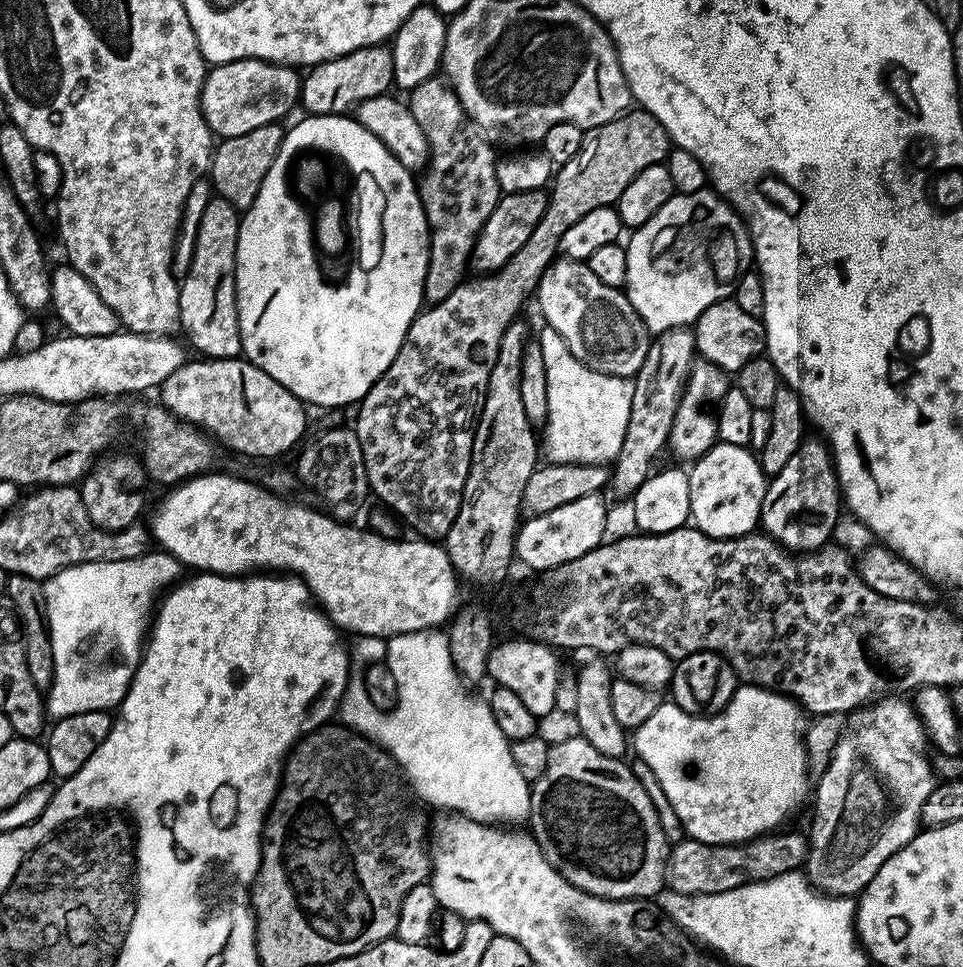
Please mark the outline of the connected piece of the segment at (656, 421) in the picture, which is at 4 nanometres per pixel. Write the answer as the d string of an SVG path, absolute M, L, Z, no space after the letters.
M672 327L657 333L649 343L647 361L633 377L634 395L630 402L630 419L622 447L610 470L610 488L615 494L629 499L638 486L651 475L654 458L667 447L670 426L680 404L689 370L696 360L695 333L687 327Z

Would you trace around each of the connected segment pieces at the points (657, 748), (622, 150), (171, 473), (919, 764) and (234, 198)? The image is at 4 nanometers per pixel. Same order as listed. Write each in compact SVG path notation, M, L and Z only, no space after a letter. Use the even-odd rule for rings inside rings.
M744 684L737 687L736 692L730 698L730 702L721 712L709 714L707 716L691 716L686 710L679 708L677 704L671 702L661 702L658 710L642 722L634 730L634 752L650 770L654 770L654 778L666 790L666 798L670 798L670 806L674 806L674 814L684 827L685 837L697 840L703 844L747 844L749 842L759 841L760 837L767 836L779 829L780 824L787 816L792 816L804 804L804 799L810 796L810 780L808 784L808 772L810 765L808 762L808 746L805 740L806 736L806 713L800 705L792 699L791 696L784 696L781 692L771 692L769 688L757 688L754 684Z
M643 110L623 112L602 126L587 129L578 154L574 154L570 162L559 165L550 184L546 214L542 214L538 226L534 226L534 234L526 238L522 250L518 250L518 254L514 254L514 258L506 261L496 272L476 278L480 280L462 282L445 300L425 307L412 319L410 330L394 362L390 362L388 369L359 401L360 413L356 416L354 427L362 446L371 495L377 496L385 504L381 504L385 509L400 512L399 519L404 519L416 531L413 533L425 540L440 542L447 536L450 526L454 526L454 518L458 518L466 474L470 474L476 421L486 398L490 370L498 356L498 342L517 317L519 312L516 311L523 306L524 299L535 293L541 274L557 259L562 234L566 234L566 230L570 230L578 218L590 214L590 210L613 207L622 190L626 190L626 186L630 186L630 182L634 182L634 178L638 178L646 166L665 163L673 147L662 122ZM416 436L436 436L436 458L432 456L428 460L420 460L416 456Z
M153 402L144 412L144 456L142 463L149 481L175 486L193 476L207 474L217 467L218 444L207 432L187 424L159 403Z
M879 699L851 713L850 719L852 719L852 725L850 725L849 728L847 725L847 727L841 731L840 737L832 747L832 755L828 758L828 765L819 773L820 781L818 781L817 784L815 781L814 800L816 796L816 805L812 808L812 820L810 820L810 827L813 828L813 830L828 830L828 826L832 824L830 818L834 818L834 814L846 814L846 816L848 816L852 822L856 822L866 834L872 834L876 840L878 840L878 836L882 836L882 838L880 838L880 846L874 846L862 862L858 862L854 868L850 868L850 872L844 874L846 878L842 876L842 882L844 882L844 880L856 880L863 888L871 882L874 878L874 874L878 874L878 870L882 870L882 862L886 862L894 853L898 850L902 850L902 846L909 844L909 842L915 838L916 833L921 831L920 815L922 814L922 806L926 803L926 798L930 798L930 790L934 790L938 783L938 776L934 771L933 761L931 759L928 761L927 758L924 757L924 751L930 748L930 741L926 735L924 723L917 715L916 709L908 700L878 700Z
M279 123L258 126L258 130L250 130L250 134L238 134L221 139L215 145L210 165L210 184L219 199L233 204L238 210L247 210L254 198L258 198L258 190L262 190L262 182L274 166L274 158L284 141L285 129Z

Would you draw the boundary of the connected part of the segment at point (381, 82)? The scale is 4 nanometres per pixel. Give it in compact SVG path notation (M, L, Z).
M375 44L354 50L345 56L313 64L307 69L300 85L299 103L304 112L313 116L338 116L348 114L357 104L385 95L392 84L392 75L398 69L398 61L392 56L391 47Z

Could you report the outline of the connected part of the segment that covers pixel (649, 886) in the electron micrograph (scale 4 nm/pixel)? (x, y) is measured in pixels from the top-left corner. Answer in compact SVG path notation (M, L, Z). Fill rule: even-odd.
M573 734L569 740L560 740L557 744L553 743L548 750L546 770L542 770L540 777L531 781L530 784L532 793L530 794L530 810L528 811L527 823L532 824L532 828L530 827L531 835L536 837L538 846L544 852L544 857L550 862L550 866L558 869L575 888L581 888L590 894L601 896L607 900L656 898L666 888L670 841L668 841L662 830L662 822L658 822L658 810L654 810L654 802L650 802L650 794L646 794L646 790L642 790L642 782L638 782L638 778L632 773L631 767L627 763L623 764L624 762L621 757L607 756L598 750L594 750L594 746L590 746L590 742L586 742L586 738L579 734Z

